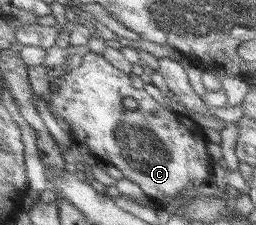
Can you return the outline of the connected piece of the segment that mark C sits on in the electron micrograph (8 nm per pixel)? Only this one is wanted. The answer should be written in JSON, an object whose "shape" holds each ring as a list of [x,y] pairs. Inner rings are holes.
{"shape":[[[90,52],[84,57],[83,64],[60,78],[58,91],[52,91],[47,101],[50,111],[59,114],[70,125],[76,141],[88,145],[90,151],[106,164],[113,164],[124,176],[136,182],[150,198],[157,201],[166,197],[178,196],[180,191],[200,187],[212,177],[212,157],[208,153],[204,131],[190,127],[179,112],[163,107],[146,89],[136,89],[130,75],[115,67],[102,54]],[[133,97],[138,103],[137,110],[126,107],[126,99]]]}

